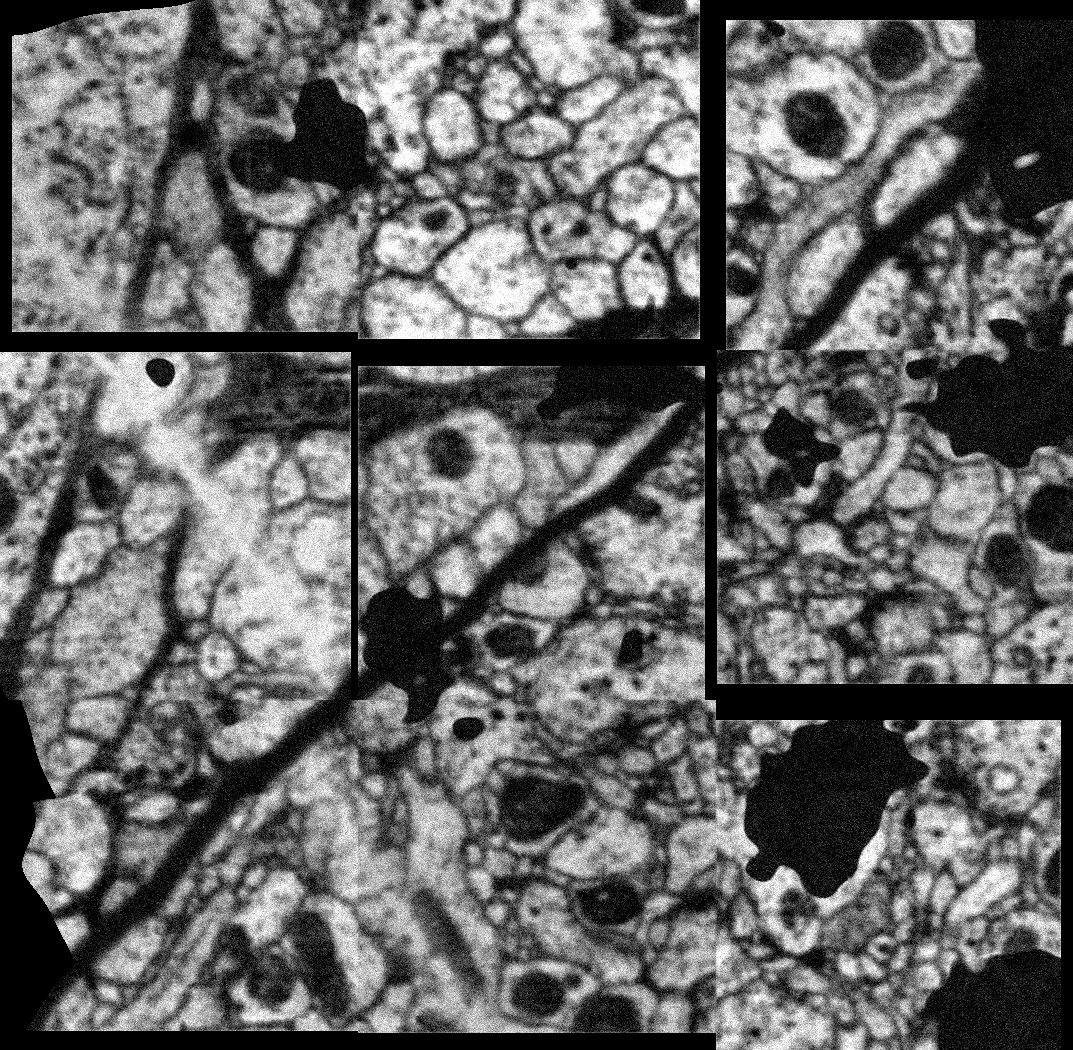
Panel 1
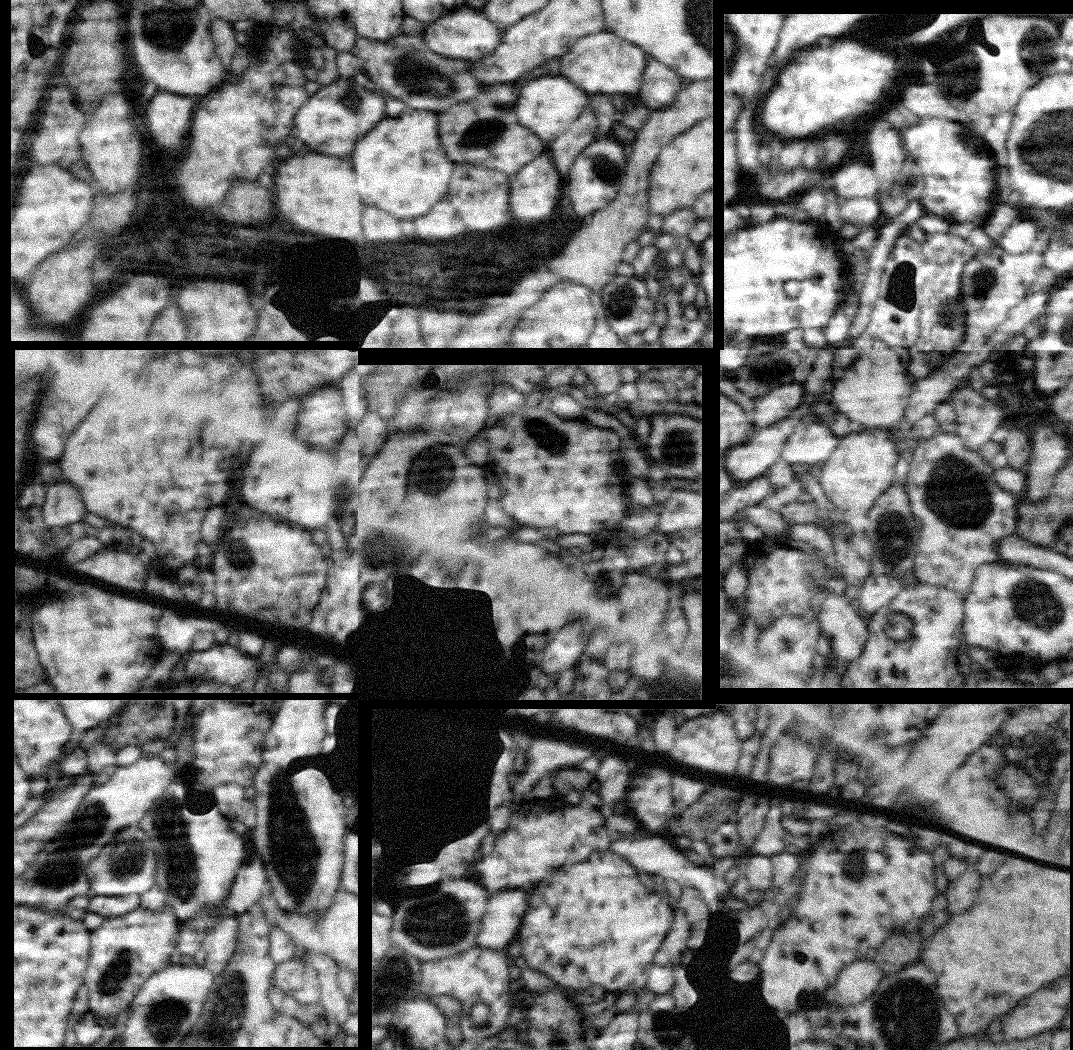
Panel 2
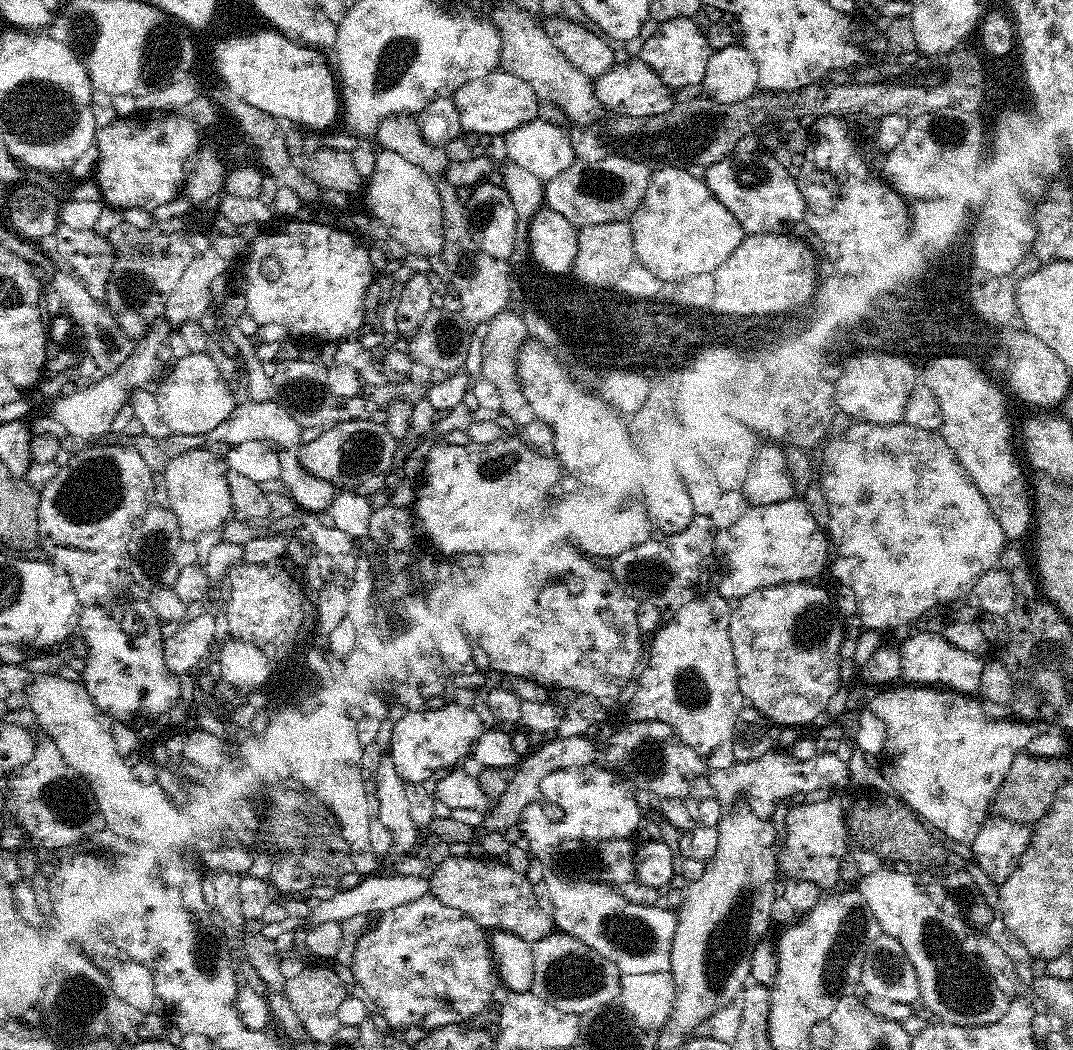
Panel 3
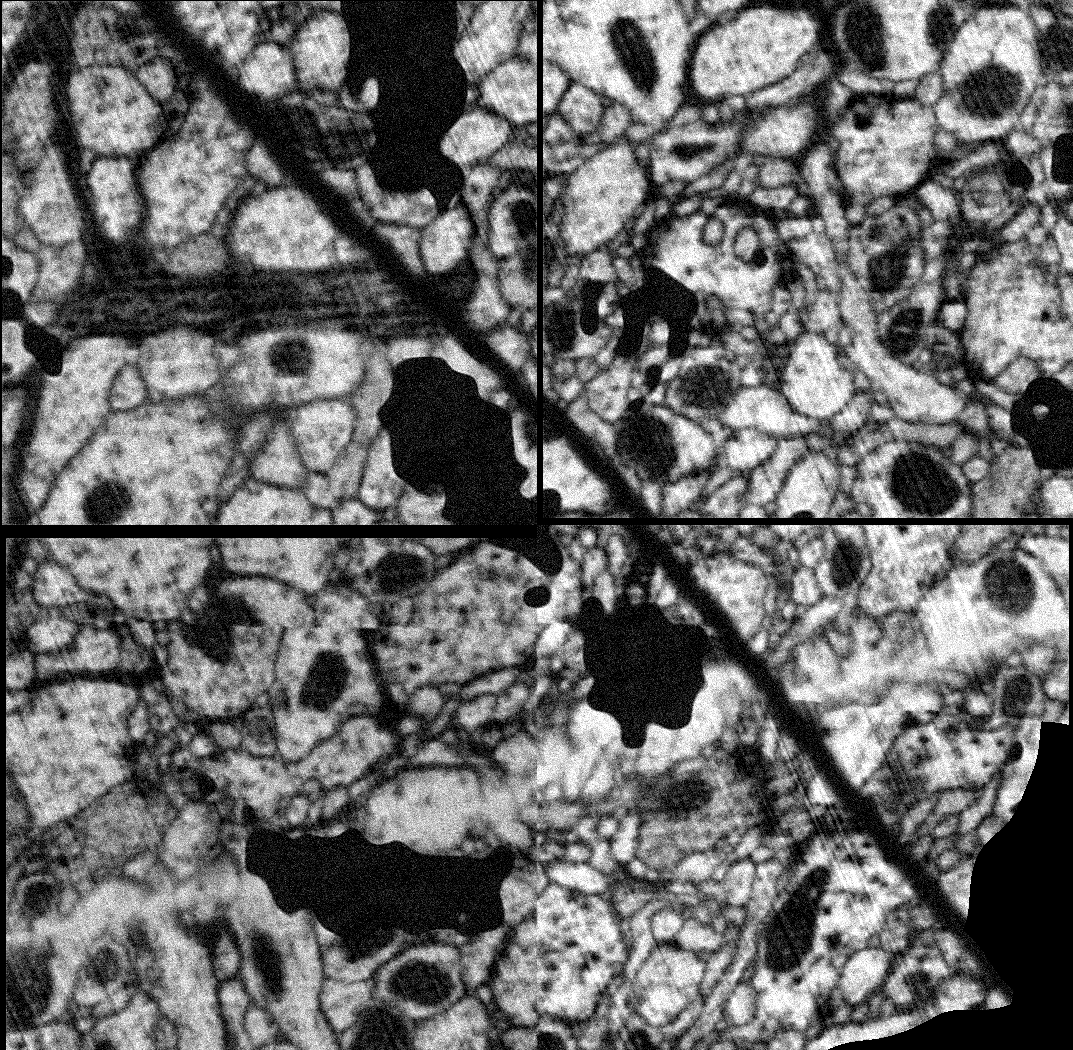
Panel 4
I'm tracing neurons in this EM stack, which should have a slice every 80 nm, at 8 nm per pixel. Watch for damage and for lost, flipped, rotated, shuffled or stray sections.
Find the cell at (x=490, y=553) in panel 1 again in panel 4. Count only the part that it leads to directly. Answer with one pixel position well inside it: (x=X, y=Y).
(x=321, y=429)

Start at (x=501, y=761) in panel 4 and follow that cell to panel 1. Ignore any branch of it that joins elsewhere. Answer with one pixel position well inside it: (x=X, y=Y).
(x=680, y=773)

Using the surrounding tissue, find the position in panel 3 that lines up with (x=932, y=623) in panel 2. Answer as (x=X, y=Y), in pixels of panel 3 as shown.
(x=105, y=618)

